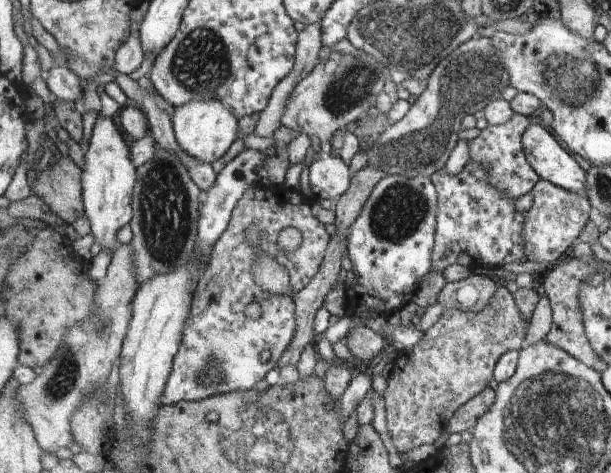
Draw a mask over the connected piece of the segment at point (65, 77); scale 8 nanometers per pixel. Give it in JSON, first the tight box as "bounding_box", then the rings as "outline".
{"bounding_box":[45,65,83,104],"outline":[[[66,65],[52,68],[45,75],[45,82],[52,96],[63,98],[68,103],[73,104],[83,96],[81,78]]]}

